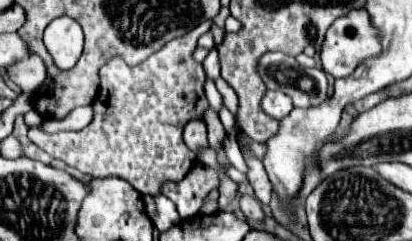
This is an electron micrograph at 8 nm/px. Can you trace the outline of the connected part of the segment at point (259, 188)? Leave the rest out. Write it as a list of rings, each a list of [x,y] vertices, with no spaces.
[[[242,136],[242,140],[240,140],[240,150],[242,150],[244,162],[248,166],[246,176],[254,190],[256,198],[263,205],[268,205],[272,196],[272,185],[268,180],[268,175],[264,166],[262,166],[262,162],[248,152],[248,148],[246,148],[246,136]]]

